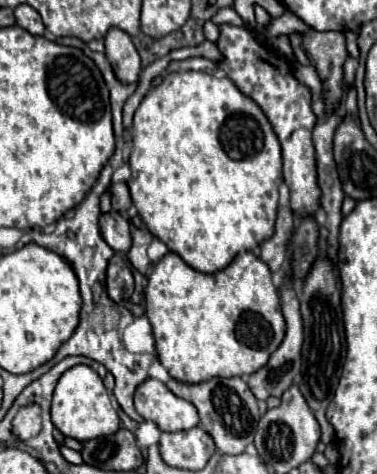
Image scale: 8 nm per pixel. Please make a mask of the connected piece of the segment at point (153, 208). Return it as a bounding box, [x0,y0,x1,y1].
[128,71,282,273]

